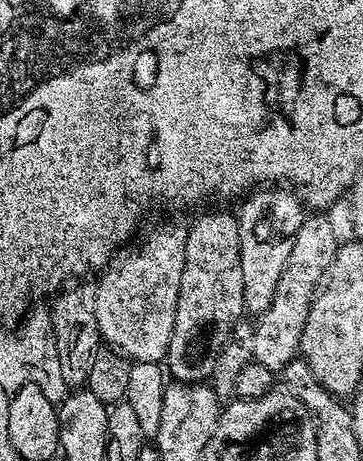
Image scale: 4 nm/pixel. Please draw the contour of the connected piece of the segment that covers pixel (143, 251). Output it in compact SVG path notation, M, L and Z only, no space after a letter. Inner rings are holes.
M158 226L150 230L134 250L122 248L111 257L101 271L98 287L93 287L94 307L98 337L106 342L111 351L117 352L130 362L161 363L172 340L172 328L176 324L176 304L180 296L180 276L184 276L184 252L186 251L186 230L178 226Z

